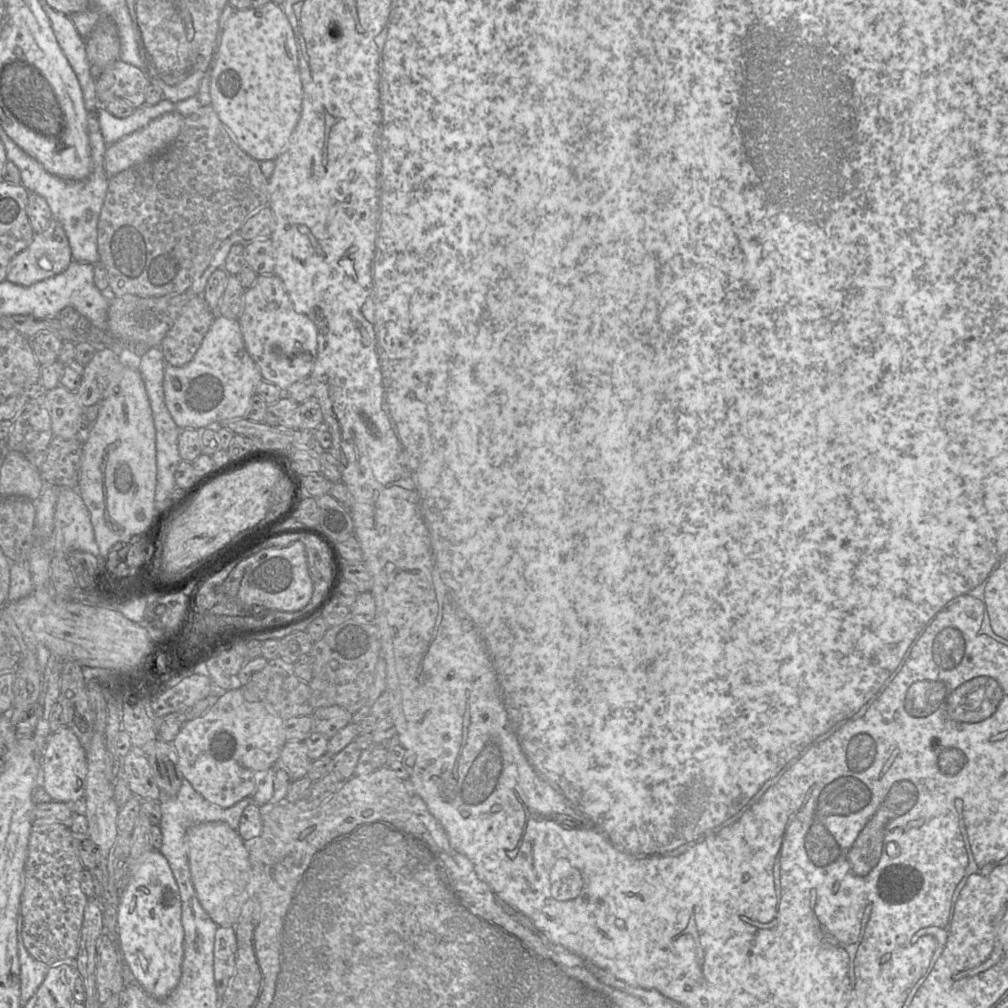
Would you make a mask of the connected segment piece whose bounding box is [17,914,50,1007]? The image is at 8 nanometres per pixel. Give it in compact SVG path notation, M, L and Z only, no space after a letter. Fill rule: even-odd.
M18 916L17 937L18 957L20 965L20 1001L22 1007L35 994L43 982L49 967L47 964L36 960L26 949L22 937L23 918Z

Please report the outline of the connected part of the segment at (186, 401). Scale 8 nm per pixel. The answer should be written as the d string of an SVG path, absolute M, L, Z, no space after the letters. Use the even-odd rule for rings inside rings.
M215 314L193 359L182 367L165 365L165 403L181 430L220 427L222 421L246 416L252 396L257 393L262 380L257 364L247 351L238 319Z

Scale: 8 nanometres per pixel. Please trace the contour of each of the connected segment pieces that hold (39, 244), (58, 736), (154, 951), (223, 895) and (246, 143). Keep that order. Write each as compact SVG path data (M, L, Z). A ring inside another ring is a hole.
M51 218L45 230L34 233L30 244L17 253L8 265L6 279L14 284L29 286L63 272L72 262L71 248L61 224Z
M68 727L51 733L41 758L40 782L53 801L81 803L86 789L88 773L86 750Z
M152 849L143 854L132 865L129 881L122 890L117 919L117 940L123 960L130 968L137 983L157 999L168 997L178 985L183 962L184 929L181 920L182 907L179 887L167 859L159 850Z
M207 822L189 828L187 847L192 882L200 904L218 926L234 925L248 900L247 885L251 875L244 840L225 822Z
M268 2L263 6L236 10L228 20L224 31L217 36L217 48L212 63L211 72L211 106L217 113L220 121L228 129L238 146L253 159L261 162L275 160L290 140L302 114L302 82L299 67L297 43L292 26L281 6Z

